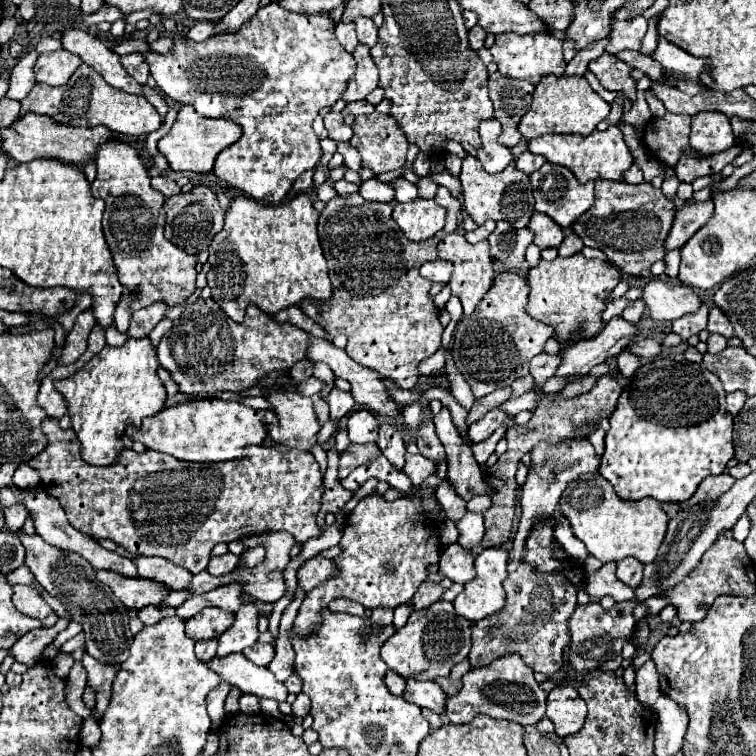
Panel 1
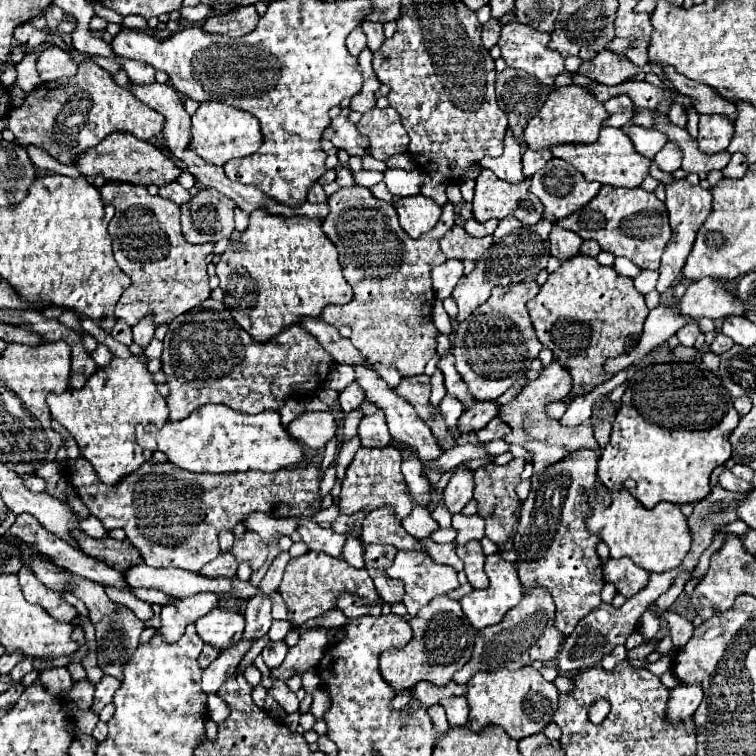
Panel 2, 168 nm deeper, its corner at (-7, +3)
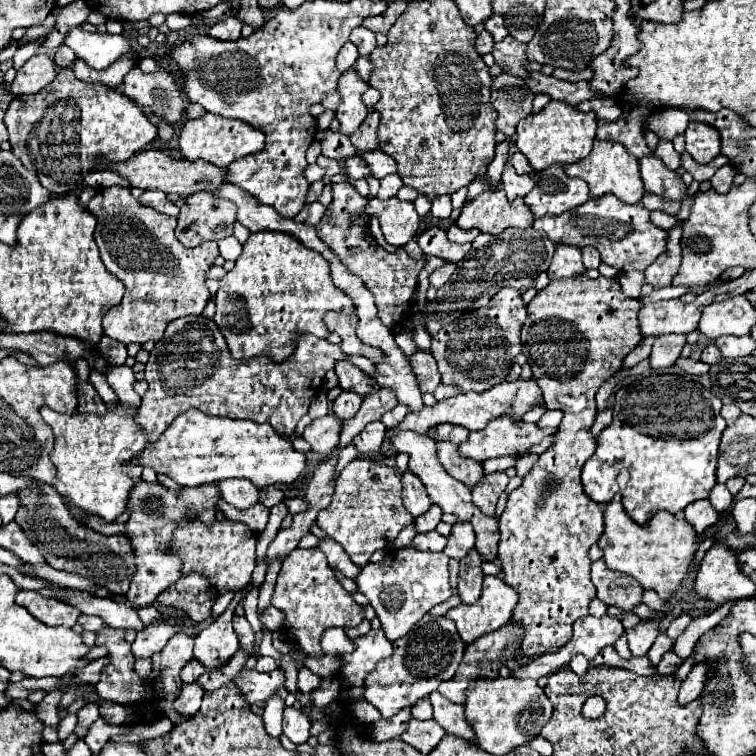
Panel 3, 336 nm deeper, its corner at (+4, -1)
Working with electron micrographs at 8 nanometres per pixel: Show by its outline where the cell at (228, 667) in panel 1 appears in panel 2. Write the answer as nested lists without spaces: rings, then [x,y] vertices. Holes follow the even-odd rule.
[[[271,678],[271,688],[267,690],[267,694],[269,694],[279,706],[283,706],[285,712],[295,712],[295,710],[299,708],[299,700],[297,700],[295,692],[291,692],[281,678]]]

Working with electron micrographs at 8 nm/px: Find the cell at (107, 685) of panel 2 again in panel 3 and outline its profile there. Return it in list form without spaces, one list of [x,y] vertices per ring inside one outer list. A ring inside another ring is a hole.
[[[88,702],[80,708],[80,712],[76,716],[78,716],[78,724],[74,728],[74,734],[76,734],[76,738],[84,738],[88,728],[100,718],[100,712],[98,712],[98,706],[94,702]]]

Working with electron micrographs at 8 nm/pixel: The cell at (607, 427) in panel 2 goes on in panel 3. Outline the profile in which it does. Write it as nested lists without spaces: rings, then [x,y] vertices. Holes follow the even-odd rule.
[[[648,337],[643,339],[645,341],[641,341],[631,352],[626,356],[624,359],[624,362],[622,364],[621,370],[623,370],[626,367],[631,368],[632,366],[635,366],[638,362],[646,359],[649,357],[652,344],[654,343],[655,338],[654,337]]]

